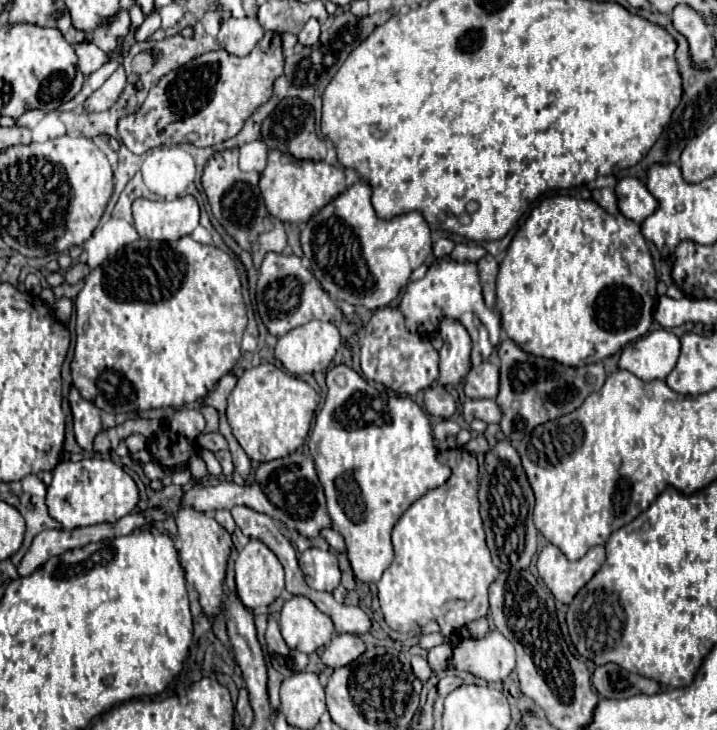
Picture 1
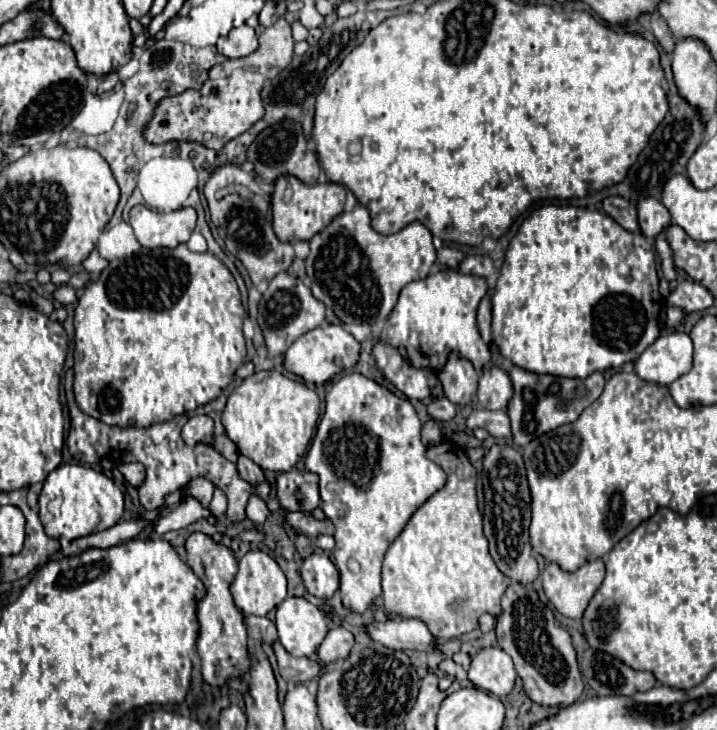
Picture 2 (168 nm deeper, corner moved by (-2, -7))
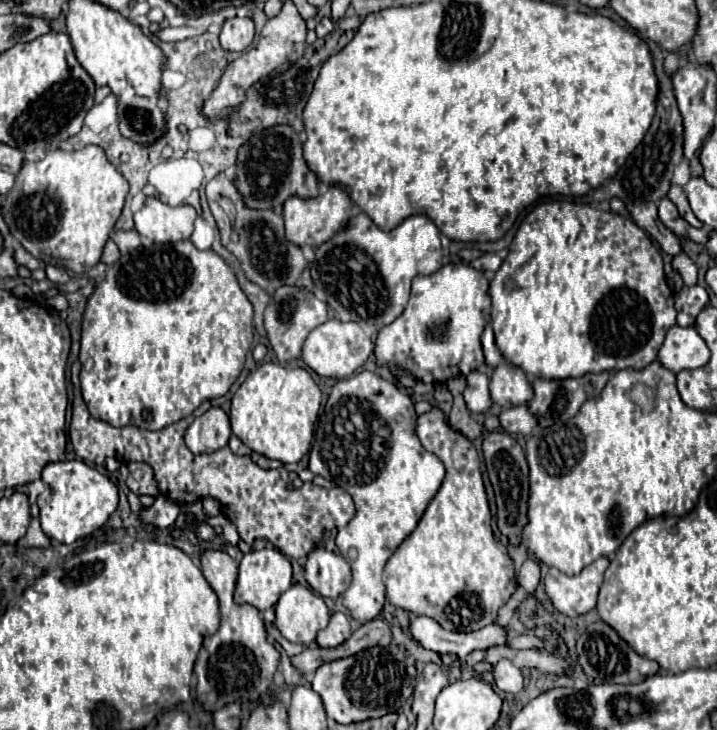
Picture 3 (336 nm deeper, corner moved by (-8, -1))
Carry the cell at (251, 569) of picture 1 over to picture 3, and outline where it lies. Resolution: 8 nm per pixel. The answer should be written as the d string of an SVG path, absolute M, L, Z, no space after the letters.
M274 548L252 550L252 552L244 554L244 558L240 560L234 600L238 604L252 604L260 612L264 612L264 610L272 608L278 602L280 594L284 590L288 590L288 586L292 586L292 566L290 566L288 558L284 554L280 554L278 550L274 550Z

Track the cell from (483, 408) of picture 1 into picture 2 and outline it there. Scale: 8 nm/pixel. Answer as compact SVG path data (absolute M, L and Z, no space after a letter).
M476 408L470 416L466 426L470 430L474 428L486 428L494 438L510 438L510 418L506 410L480 410Z

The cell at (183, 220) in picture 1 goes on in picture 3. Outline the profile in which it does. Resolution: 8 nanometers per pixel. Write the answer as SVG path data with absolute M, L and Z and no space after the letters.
M148 196L144 206L134 214L134 224L136 224L136 232L152 242L180 242L180 240L186 240L190 238L192 230L194 230L194 220L196 220L196 210L188 204L182 204L182 206L168 206L164 204L160 198L154 198L154 196Z

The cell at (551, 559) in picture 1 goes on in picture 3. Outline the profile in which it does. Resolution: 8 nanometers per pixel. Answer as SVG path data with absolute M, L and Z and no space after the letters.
M598 558L576 576L566 576L556 568L550 568L544 584L554 608L564 616L576 618L590 612L596 606L602 574L608 568L608 558Z

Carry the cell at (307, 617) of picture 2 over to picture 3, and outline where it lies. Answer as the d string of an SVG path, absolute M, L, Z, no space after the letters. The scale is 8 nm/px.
M292 584L276 604L276 628L290 642L312 644L328 620L330 610L324 598L302 584Z

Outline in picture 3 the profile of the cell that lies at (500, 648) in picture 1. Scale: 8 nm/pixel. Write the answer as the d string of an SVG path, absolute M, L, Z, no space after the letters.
M500 660L496 666L494 666L494 680L496 680L496 686L504 692L510 692L510 694L516 694L522 690L522 674L520 674L520 668L516 668L510 660Z

